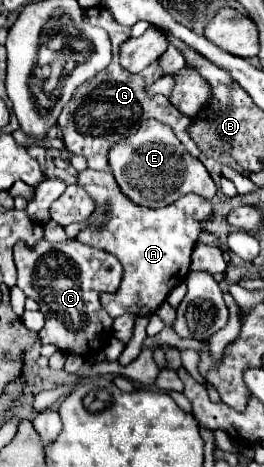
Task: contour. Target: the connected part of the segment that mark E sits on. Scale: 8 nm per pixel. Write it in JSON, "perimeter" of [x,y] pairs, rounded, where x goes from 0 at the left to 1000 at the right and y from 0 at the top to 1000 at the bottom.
{"perimeter":[[[557,257],[519,278],[519,287],[458,296],[413,321],[405,343],[451,407],[527,441],[617,445],[716,411],[754,415],[784,428],[822,415],[822,398],[799,385],[784,360],[761,351],[761,343],[701,321],[701,313],[655,287],[648,270],[595,257]]]}

